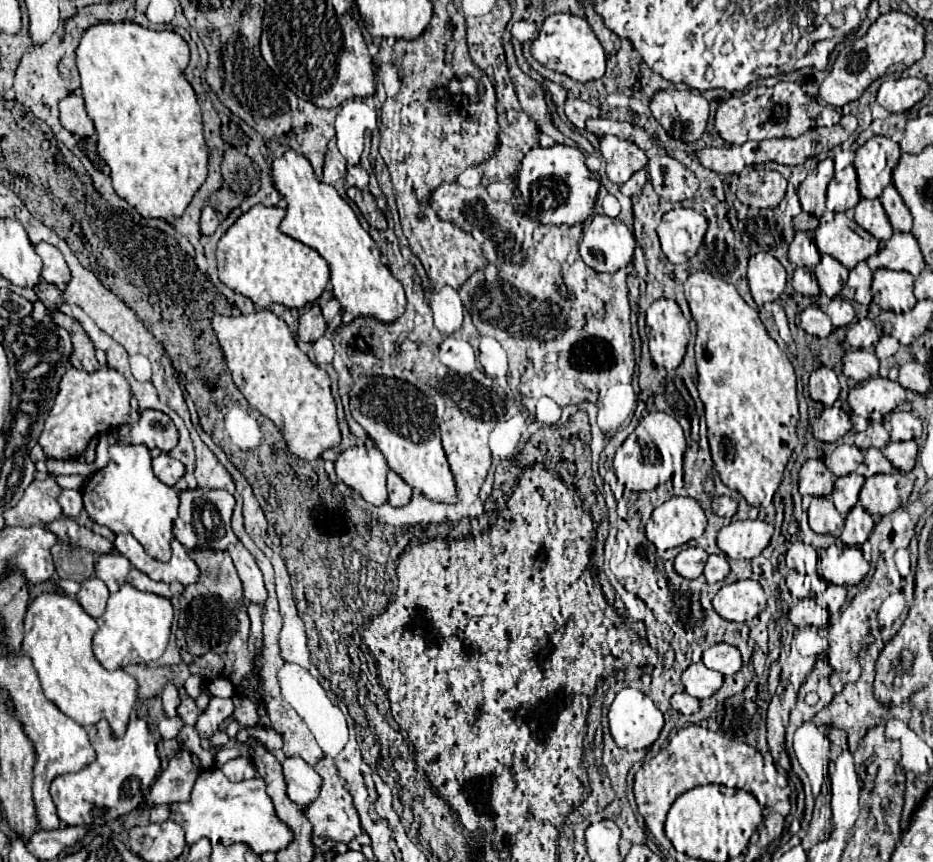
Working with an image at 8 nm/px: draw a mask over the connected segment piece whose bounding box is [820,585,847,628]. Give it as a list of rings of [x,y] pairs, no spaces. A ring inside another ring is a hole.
[[[827,585],[827,589],[825,590],[825,593],[821,595],[821,598],[824,598],[824,600],[821,600],[820,606],[825,610],[828,610],[829,613],[829,622],[828,625],[825,627],[827,628],[831,624],[835,624],[835,623],[830,623],[831,614],[840,613],[841,615],[841,611],[840,611],[841,607],[843,607],[843,603],[845,603],[845,599],[847,599],[847,589],[845,589],[845,587],[839,587],[839,585]]]

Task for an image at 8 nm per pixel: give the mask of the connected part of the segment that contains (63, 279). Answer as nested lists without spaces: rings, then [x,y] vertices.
[[[49,243],[35,245],[37,255],[43,259],[43,279],[57,287],[65,287],[71,281],[71,271],[61,255],[61,251]]]

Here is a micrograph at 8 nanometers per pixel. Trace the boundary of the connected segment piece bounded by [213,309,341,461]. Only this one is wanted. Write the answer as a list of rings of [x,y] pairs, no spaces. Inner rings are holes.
[[[269,309],[251,315],[213,317],[213,331],[223,349],[235,385],[261,415],[269,417],[281,431],[287,447],[299,459],[313,461],[323,451],[341,443],[337,427],[331,379],[297,347],[287,323]]]

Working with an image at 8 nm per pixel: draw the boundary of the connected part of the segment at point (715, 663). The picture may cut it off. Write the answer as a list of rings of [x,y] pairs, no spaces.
[[[717,643],[703,651],[703,663],[723,675],[733,675],[741,669],[741,653],[737,647],[727,643]]]

